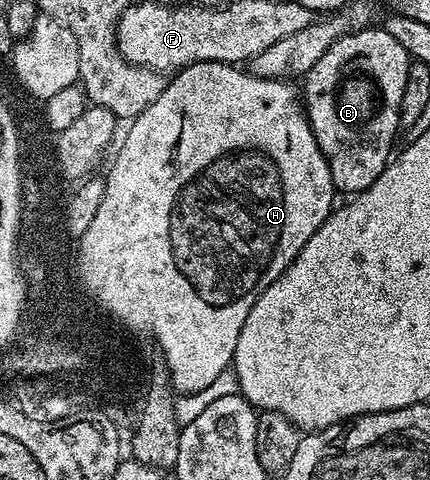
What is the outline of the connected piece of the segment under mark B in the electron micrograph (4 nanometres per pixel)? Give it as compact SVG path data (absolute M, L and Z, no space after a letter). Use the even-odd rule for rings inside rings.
M372 29L356 30L353 34L342 36L302 78L302 101L308 122L312 125L318 146L322 148L322 156L326 156L337 191L344 196L361 194L370 188L370 184L374 184L374 180L378 180L393 153L392 141L396 138L396 130L401 129L402 88L406 88L410 57L406 48L398 44L388 31Z

